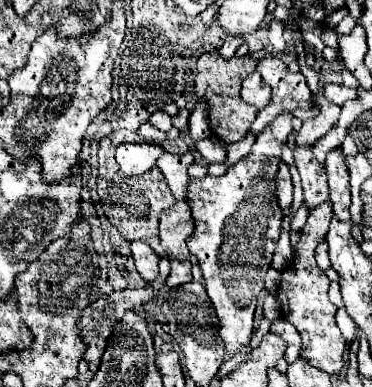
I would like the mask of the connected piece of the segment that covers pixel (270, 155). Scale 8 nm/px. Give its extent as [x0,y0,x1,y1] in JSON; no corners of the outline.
[188,111,294,361]

